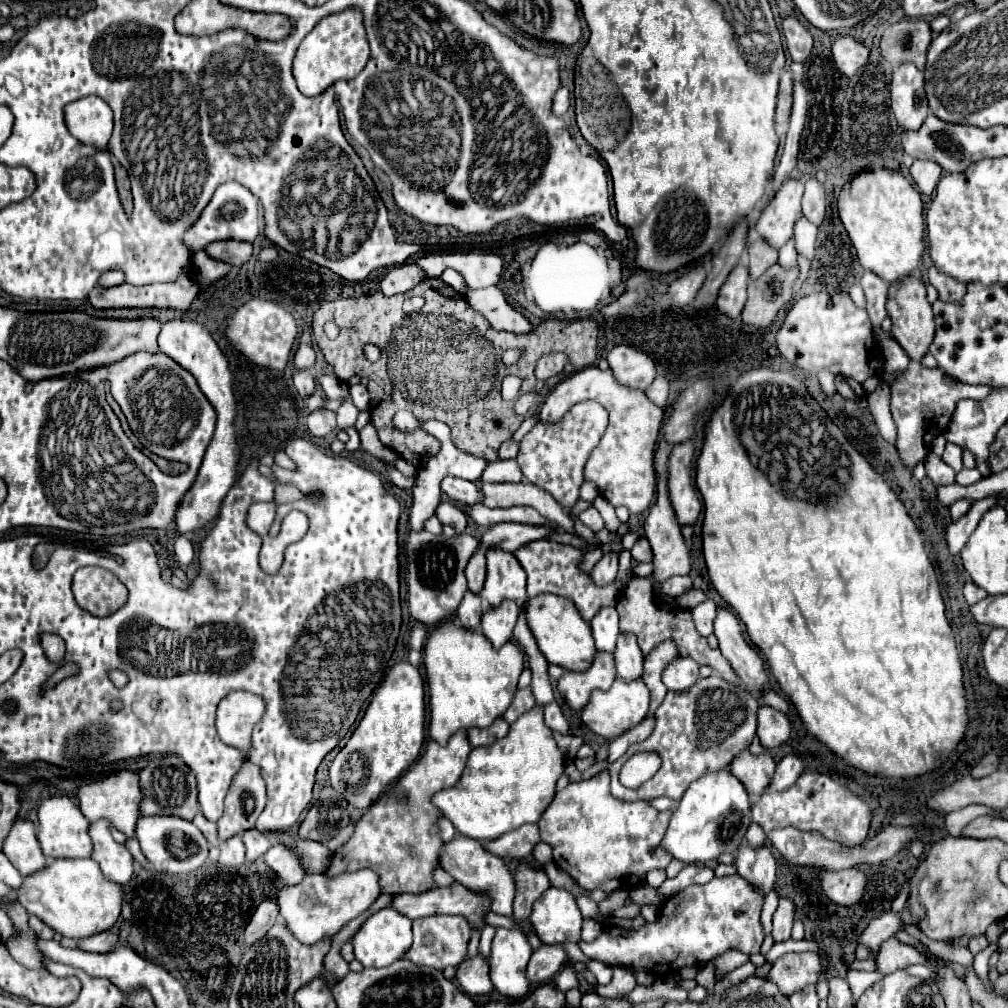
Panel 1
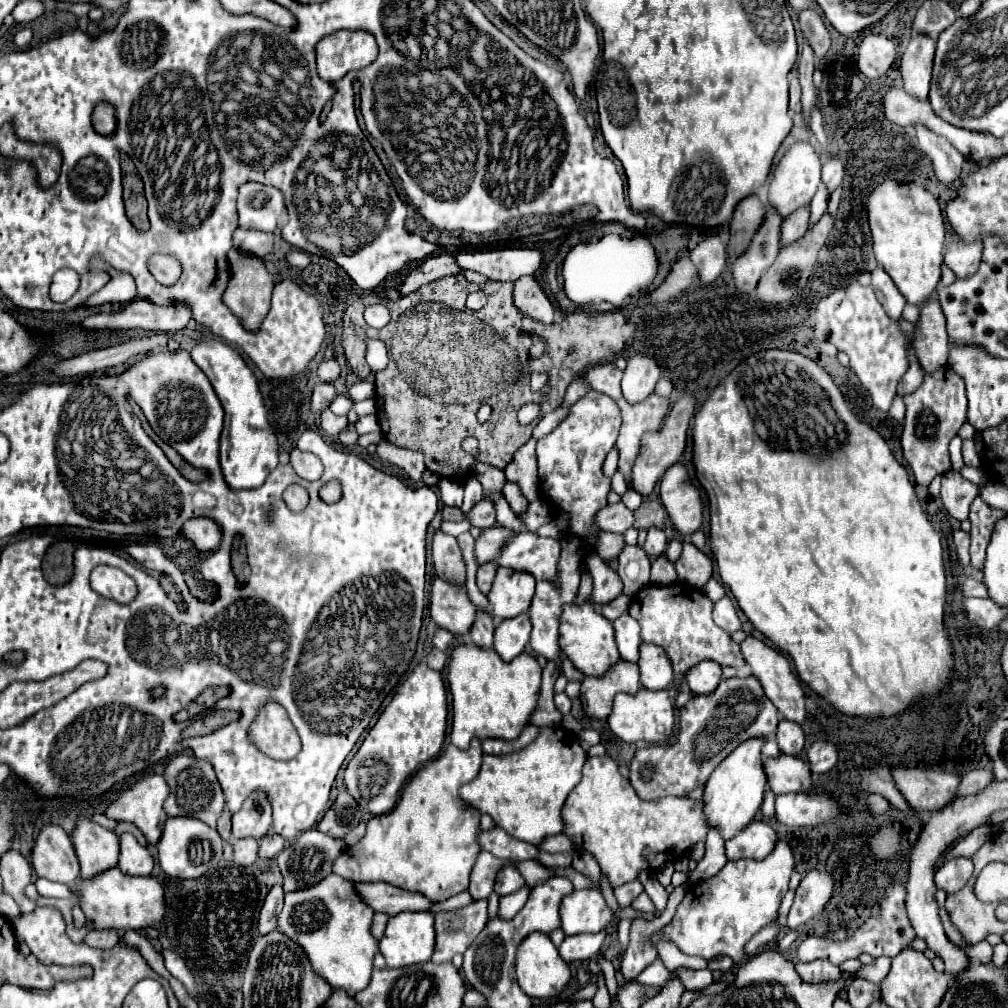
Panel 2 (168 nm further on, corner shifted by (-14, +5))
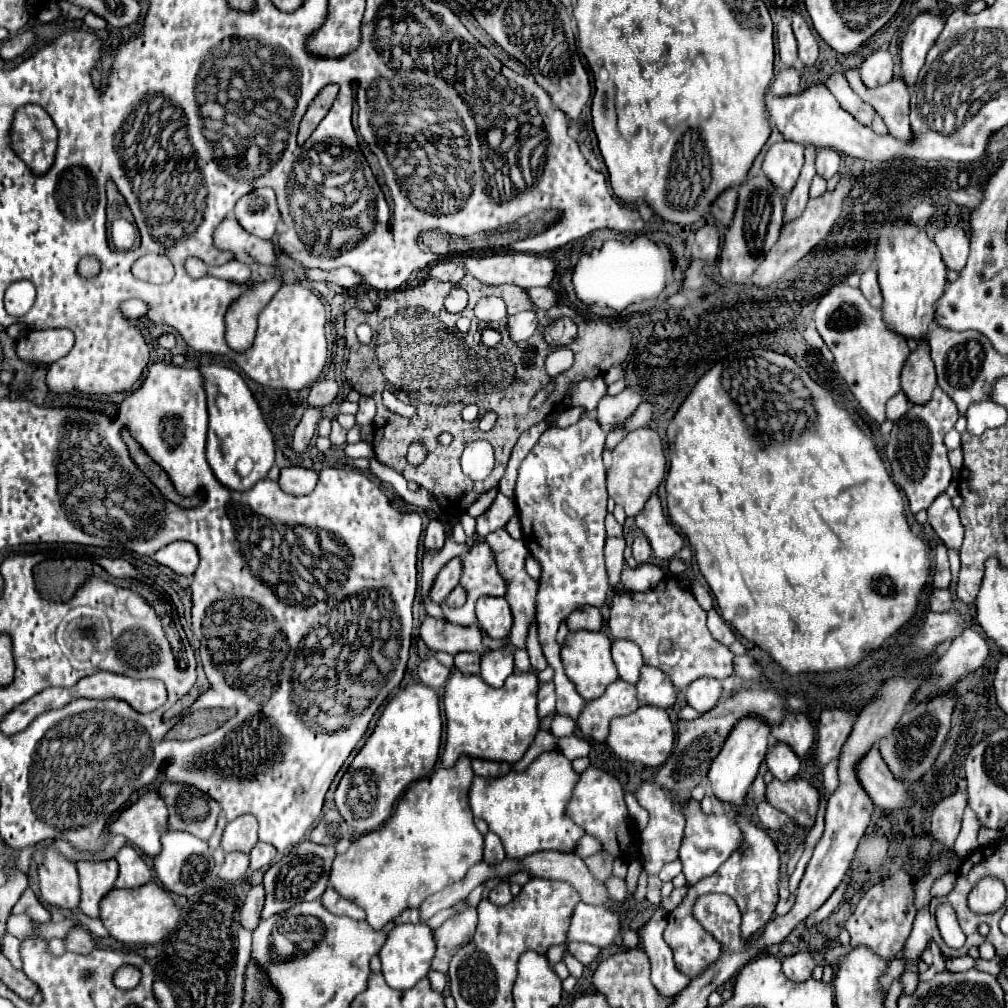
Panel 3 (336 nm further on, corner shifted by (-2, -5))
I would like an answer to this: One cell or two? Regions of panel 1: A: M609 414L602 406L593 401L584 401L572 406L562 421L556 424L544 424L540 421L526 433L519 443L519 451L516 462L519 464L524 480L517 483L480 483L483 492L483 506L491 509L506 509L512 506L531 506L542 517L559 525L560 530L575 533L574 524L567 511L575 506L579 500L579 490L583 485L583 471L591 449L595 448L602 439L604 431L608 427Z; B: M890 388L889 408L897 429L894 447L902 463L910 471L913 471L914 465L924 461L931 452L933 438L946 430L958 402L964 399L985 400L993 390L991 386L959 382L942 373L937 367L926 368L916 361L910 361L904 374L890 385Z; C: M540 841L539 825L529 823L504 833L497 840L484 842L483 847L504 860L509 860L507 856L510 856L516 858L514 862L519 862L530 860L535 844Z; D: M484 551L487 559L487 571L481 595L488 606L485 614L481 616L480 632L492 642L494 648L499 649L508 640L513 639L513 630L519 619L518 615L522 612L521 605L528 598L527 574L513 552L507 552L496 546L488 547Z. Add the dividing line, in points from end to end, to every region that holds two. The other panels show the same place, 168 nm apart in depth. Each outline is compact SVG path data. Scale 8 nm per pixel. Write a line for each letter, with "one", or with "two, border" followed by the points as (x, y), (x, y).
A: two, border (524, 480), (529, 480), (545, 489), (567, 510)
B: one
C: one
D: two, border (520, 605), (515, 601), (505, 598), (496, 605), (488, 606)

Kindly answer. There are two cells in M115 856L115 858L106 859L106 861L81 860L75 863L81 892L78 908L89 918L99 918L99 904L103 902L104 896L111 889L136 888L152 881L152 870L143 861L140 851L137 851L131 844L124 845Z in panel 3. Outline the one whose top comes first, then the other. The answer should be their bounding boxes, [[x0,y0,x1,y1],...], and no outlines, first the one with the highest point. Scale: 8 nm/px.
[[115,844,152,888],[76,858,118,918]]

